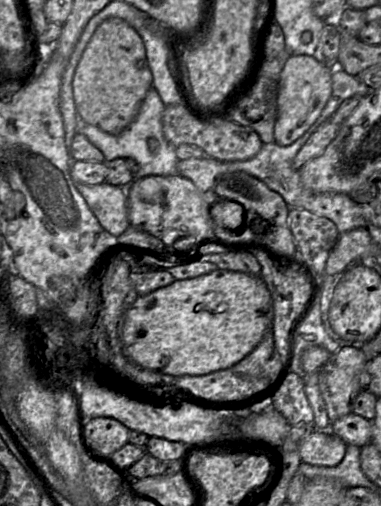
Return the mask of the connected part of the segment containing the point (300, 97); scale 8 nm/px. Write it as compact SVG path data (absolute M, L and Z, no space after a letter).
M291 55L280 74L277 96L275 143L288 146L300 138L318 119L332 94L332 67L309 55Z

